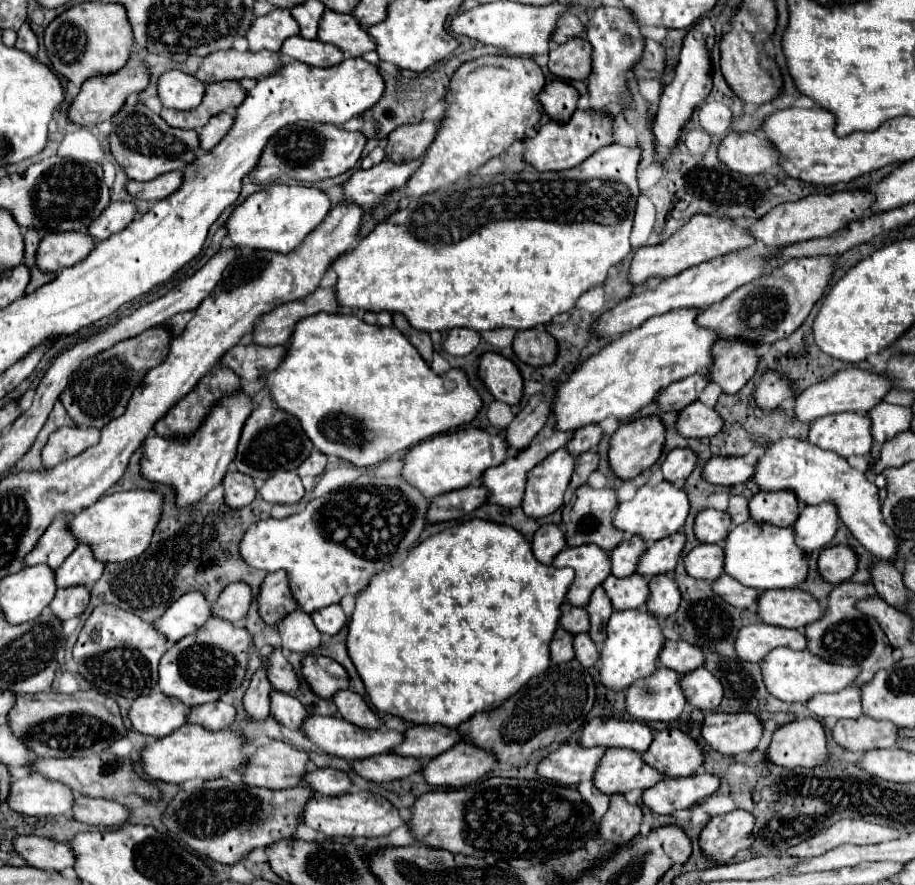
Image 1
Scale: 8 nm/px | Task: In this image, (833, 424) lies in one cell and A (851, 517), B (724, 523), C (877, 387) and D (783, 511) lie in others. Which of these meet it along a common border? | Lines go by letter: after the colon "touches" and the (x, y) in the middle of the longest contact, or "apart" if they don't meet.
A: touches (826, 449)
B: apart
C: touches (839, 412)
D: apart

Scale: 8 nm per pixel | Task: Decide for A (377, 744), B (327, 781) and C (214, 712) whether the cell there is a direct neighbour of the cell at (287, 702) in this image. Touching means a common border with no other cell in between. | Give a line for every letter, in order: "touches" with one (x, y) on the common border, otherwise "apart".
A: touches (301, 722)
B: apart
C: apart

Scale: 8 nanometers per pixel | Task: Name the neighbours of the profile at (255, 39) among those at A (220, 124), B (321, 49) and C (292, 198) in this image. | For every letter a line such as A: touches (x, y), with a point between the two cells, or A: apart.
A: apart
B: touches (287, 38)
C: apart

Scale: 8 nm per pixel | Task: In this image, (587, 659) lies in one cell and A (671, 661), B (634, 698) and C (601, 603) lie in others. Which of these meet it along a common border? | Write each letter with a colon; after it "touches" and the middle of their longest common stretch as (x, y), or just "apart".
A: apart
B: apart
C: touches (592, 640)

